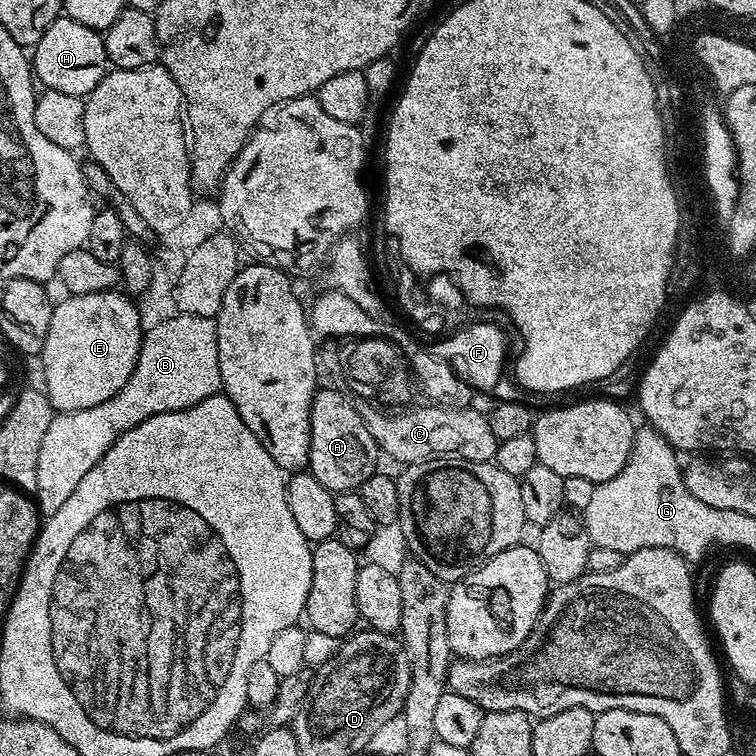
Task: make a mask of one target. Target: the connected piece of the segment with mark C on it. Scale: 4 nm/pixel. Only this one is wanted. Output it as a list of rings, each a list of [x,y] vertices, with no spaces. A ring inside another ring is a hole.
[[[470,406],[467,408],[412,407],[388,410],[392,412],[383,412],[380,408],[363,409],[366,426],[370,434],[374,434],[374,442],[387,459],[389,456],[390,459],[397,460],[400,466],[407,466],[445,458],[488,462],[495,457],[498,441],[494,438],[494,430],[490,430],[490,422],[485,413],[475,412]]]

